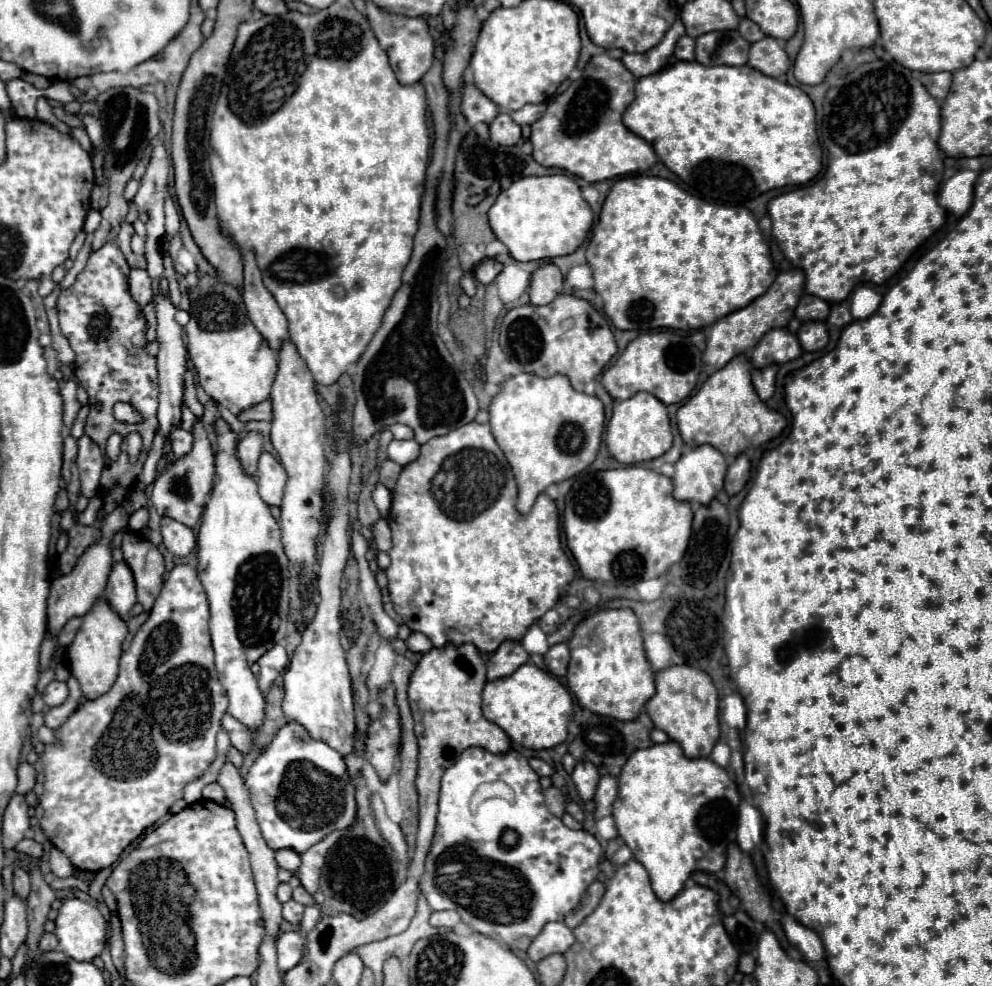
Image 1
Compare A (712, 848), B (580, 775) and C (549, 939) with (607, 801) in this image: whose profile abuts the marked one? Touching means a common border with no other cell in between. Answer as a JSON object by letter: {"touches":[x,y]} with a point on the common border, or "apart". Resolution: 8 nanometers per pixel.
{"A":{"touches":[616,797]},"B":{"touches":[596,789]},"C":"apart"}

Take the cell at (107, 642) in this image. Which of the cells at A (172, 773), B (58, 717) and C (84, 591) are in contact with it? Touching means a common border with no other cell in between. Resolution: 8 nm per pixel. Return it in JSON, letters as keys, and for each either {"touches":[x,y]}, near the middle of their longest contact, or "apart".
{"A":{"touches":[113,683]},"B":{"touches":[78,682]},"C":{"touches":[92,607]}}

